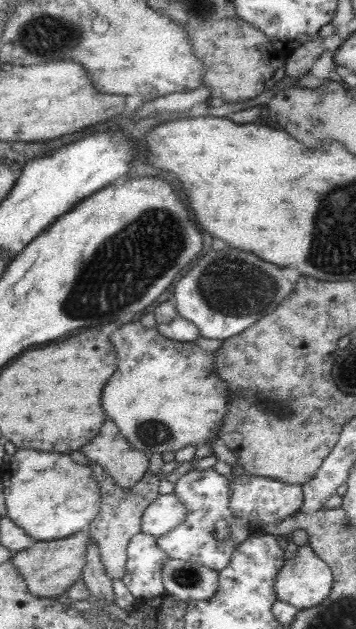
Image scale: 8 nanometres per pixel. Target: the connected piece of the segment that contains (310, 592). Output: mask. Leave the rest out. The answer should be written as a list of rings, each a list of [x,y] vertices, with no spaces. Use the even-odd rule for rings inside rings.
[[[308,543],[297,547],[276,576],[277,600],[298,610],[323,602],[331,588],[331,569],[309,548]]]

